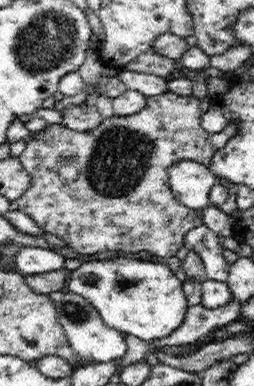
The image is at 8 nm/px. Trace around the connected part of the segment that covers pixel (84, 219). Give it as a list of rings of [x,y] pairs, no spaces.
[[[164,93],[149,97],[149,104],[139,113],[127,116],[111,116],[103,118],[101,124],[91,129],[88,132],[77,132],[67,128],[65,125],[59,123],[47,124],[43,130],[37,132],[30,132],[29,136],[23,139],[25,148],[18,156],[20,164],[23,166],[24,172],[27,172],[31,178],[31,186],[23,192],[23,194],[16,200],[18,209],[25,214],[28,214],[43,230],[61,240],[65,240],[68,246],[71,246],[79,255],[84,254],[97,254],[97,252],[111,252],[121,250],[123,253],[137,253],[149,252],[151,255],[160,256],[165,260],[172,256],[176,256],[177,251],[184,246],[184,240],[189,230],[203,225],[203,217],[201,212],[194,212],[191,208],[185,206],[170,189],[168,183],[168,169],[179,160],[194,160],[197,163],[203,163],[207,167],[211,166],[213,155],[220,148],[225,146],[225,143],[235,134],[235,123],[229,123],[221,132],[211,134],[207,132],[202,125],[203,110],[201,110],[202,100],[197,99],[195,96],[179,96],[174,93]]]

